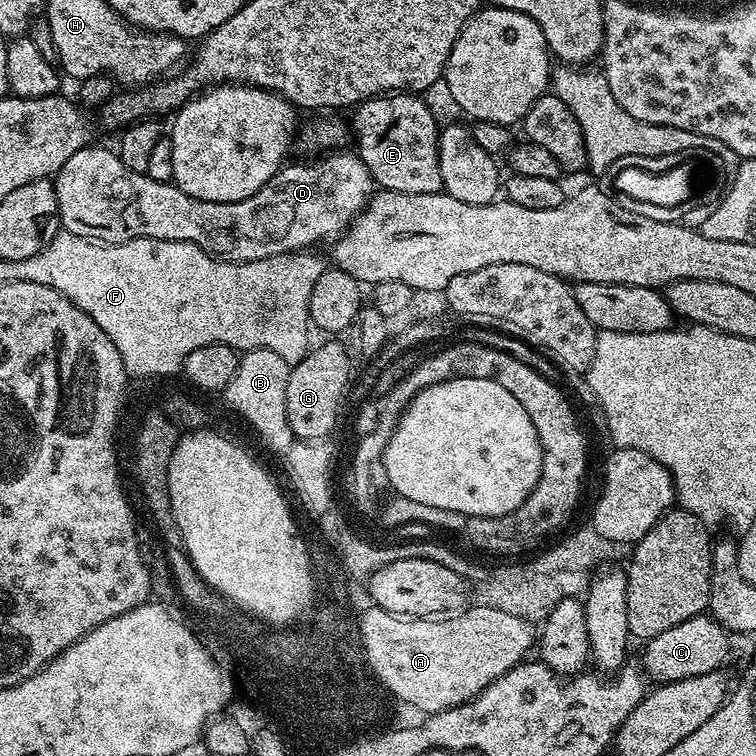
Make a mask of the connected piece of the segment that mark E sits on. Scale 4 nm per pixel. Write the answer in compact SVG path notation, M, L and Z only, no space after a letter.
M385 94L371 100L361 100L351 113L350 132L356 136L355 151L361 162L370 170L373 181L381 189L402 194L434 194L443 189L442 166L438 166L438 146L440 133L436 116L428 109L428 104L416 94Z

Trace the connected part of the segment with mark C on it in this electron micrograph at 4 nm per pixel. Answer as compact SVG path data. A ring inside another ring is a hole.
M701 614L694 618L686 618L686 622L670 626L670 630L662 630L662 634L658 634L643 645L643 671L651 679L653 676L660 684L678 682L682 678L698 678L698 674L710 674L717 671L723 665L720 663L727 658L728 640L729 633L725 632L711 615Z

